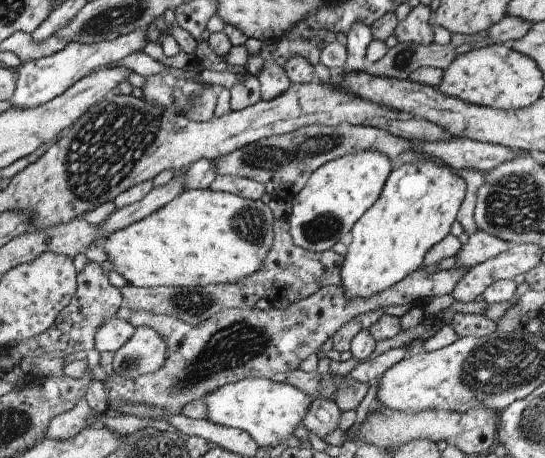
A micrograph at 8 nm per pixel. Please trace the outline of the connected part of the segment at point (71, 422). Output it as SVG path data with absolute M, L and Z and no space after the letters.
M85 397L79 400L75 408L51 420L48 427L48 438L56 440L69 440L77 436L86 427L86 420L91 409Z

